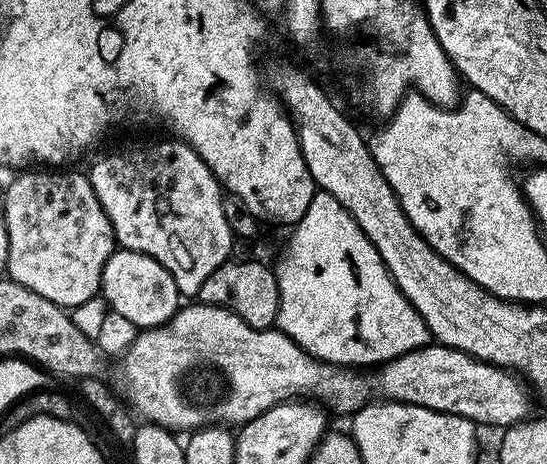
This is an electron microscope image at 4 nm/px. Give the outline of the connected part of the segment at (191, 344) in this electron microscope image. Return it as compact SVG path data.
M199 301L192 305L182 305L171 320L161 326L141 330L129 350L119 358L124 401L138 415L141 413L146 423L154 426L164 426L174 432L192 432L204 426L237 428L255 420L255 416L267 412L267 408L294 400L312 400L337 414L352 416L356 410L374 401L375 396L381 400L406 402L435 412L463 416L468 422L482 427L508 428L516 422L524 422L531 414L530 391L516 373L504 370L502 366L492 366L490 362L481 362L450 346L426 344L390 362L382 362L376 368L332 366L310 356L282 330L251 328L251 324L222 306L208 306Z

